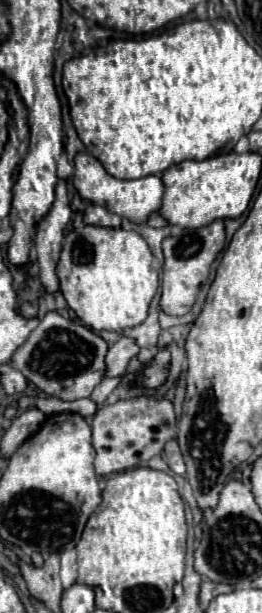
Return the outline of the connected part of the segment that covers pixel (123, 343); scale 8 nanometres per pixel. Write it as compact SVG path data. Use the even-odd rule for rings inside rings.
M119 338L113 346L109 346L107 354L105 354L105 376L107 378L113 378L113 376L119 376L127 362L137 356L139 348L137 344L131 340L131 338Z

